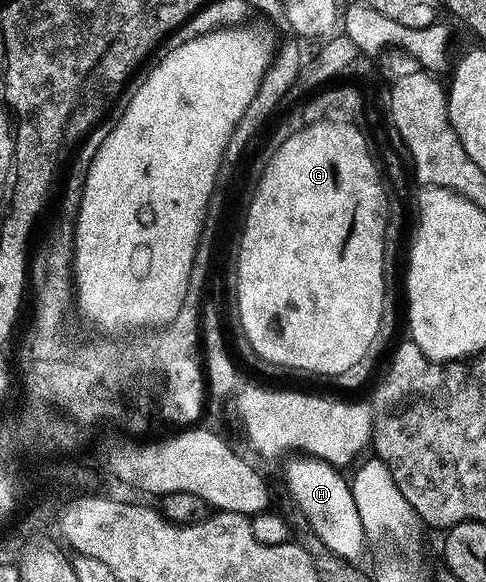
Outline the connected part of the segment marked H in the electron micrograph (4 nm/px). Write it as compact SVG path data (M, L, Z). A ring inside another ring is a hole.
M310 456L290 457L285 468L287 488L296 504L309 522L308 529L318 536L335 555L347 562L358 563L365 552L367 529L355 505L350 481L338 467L327 461Z

